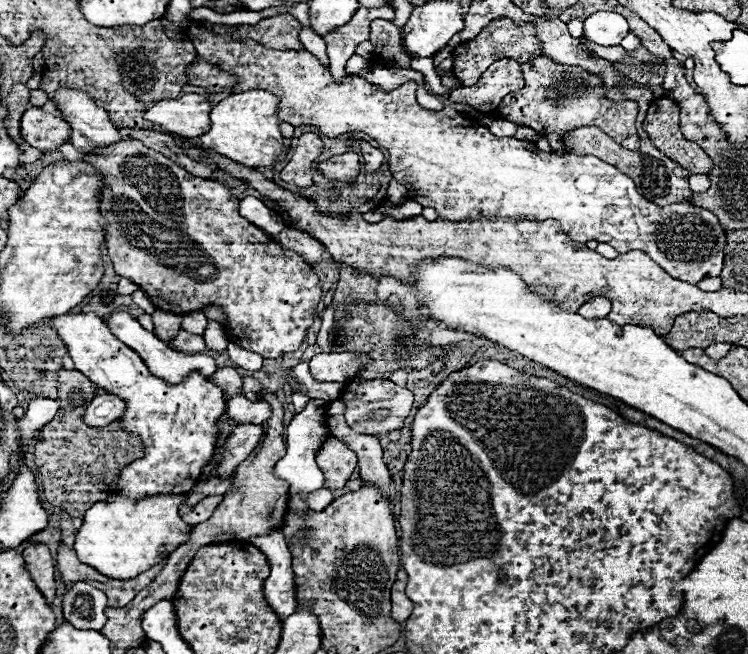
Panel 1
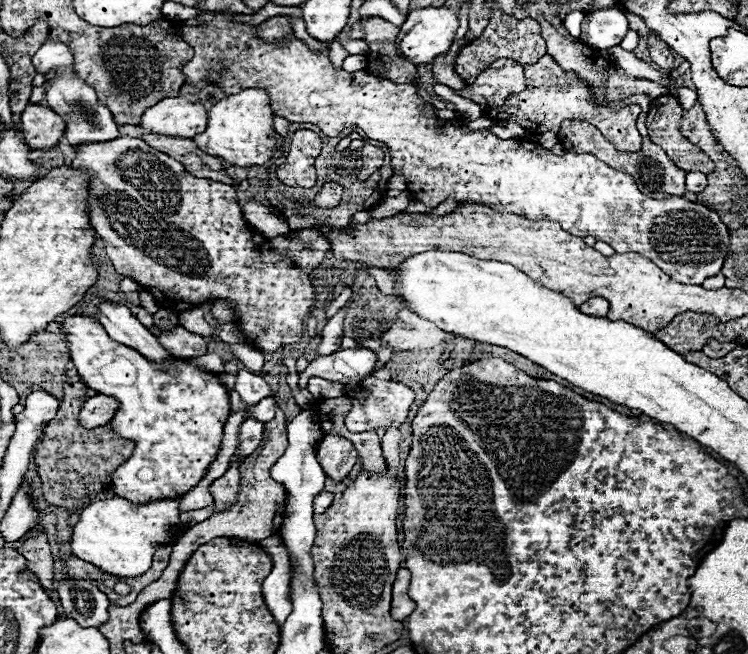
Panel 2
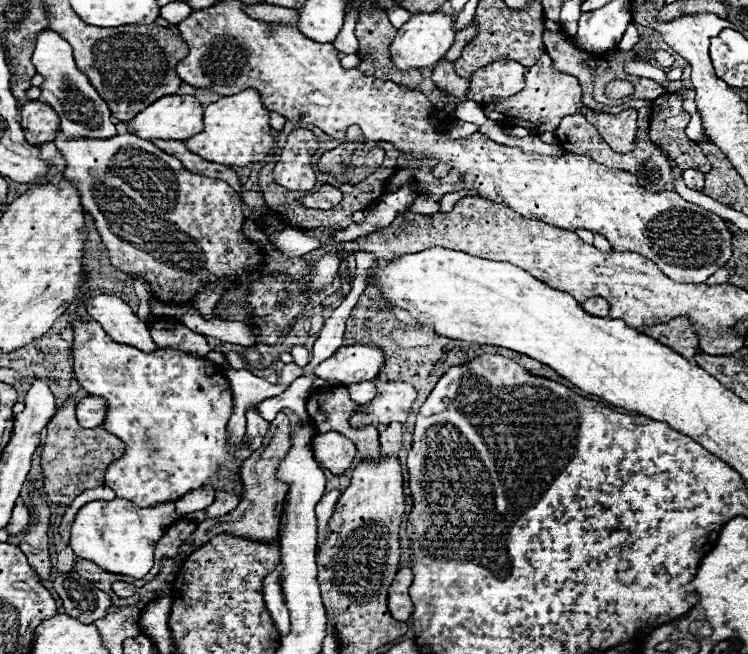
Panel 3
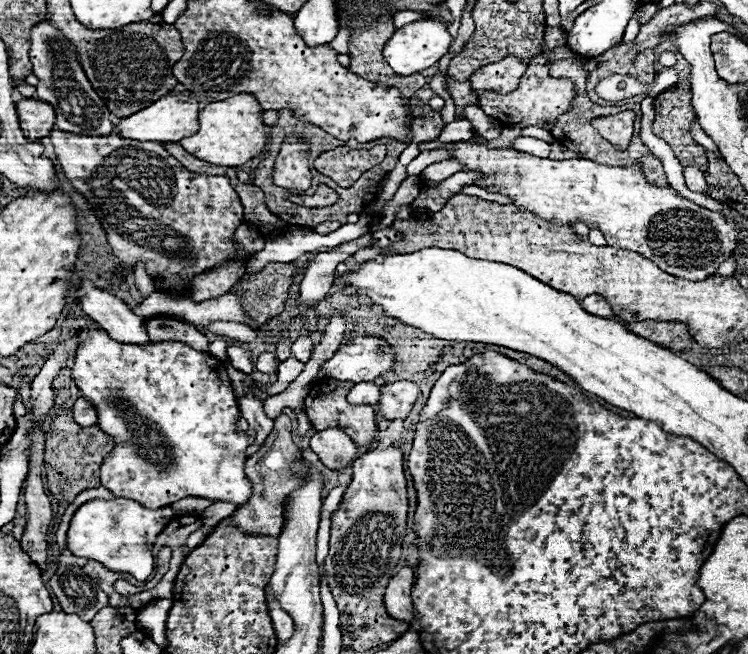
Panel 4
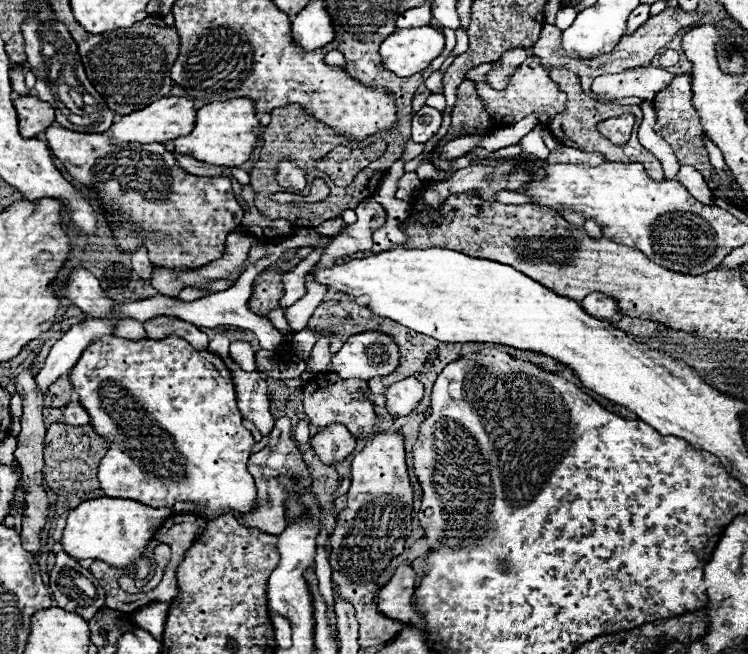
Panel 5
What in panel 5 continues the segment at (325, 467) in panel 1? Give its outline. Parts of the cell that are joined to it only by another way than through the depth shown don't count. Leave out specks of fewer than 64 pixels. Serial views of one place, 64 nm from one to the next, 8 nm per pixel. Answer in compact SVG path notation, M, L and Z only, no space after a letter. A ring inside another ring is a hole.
M330 424L322 428L316 436L312 436L310 444L324 464L336 464L342 462L348 454L352 454L356 438L348 432L346 426Z

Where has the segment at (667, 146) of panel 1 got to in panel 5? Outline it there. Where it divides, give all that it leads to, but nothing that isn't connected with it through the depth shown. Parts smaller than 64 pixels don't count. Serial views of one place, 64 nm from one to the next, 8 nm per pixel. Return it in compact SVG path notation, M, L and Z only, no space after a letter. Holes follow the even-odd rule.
M674 74L672 82L656 94L652 100L656 110L656 134L662 136L674 150L674 156L680 166L692 166L696 168L704 180L708 182L712 178L712 164L708 162L708 150L704 148L704 130L698 118L698 112L692 106L692 76L690 74Z

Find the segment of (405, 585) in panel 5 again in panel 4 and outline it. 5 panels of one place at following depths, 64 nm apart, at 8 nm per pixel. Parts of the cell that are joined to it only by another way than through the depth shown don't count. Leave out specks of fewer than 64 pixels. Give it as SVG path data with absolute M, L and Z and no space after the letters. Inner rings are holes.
M402 568L398 574L388 582L384 590L384 606L392 618L400 618L404 622L414 620L414 608L410 600L410 590L414 584L414 572L412 568Z

